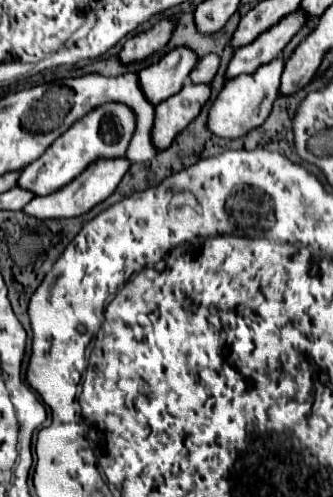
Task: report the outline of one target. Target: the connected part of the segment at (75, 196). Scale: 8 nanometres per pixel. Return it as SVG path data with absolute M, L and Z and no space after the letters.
M99 159L95 163L91 163L77 179L73 179L67 187L63 187L61 191L55 191L51 195L45 197L33 197L27 205L25 205L25 213L35 217L35 219L69 219L69 217L79 217L87 211L91 211L97 203L105 201L119 185L121 177L125 175L125 171L129 169L129 161L127 159Z

